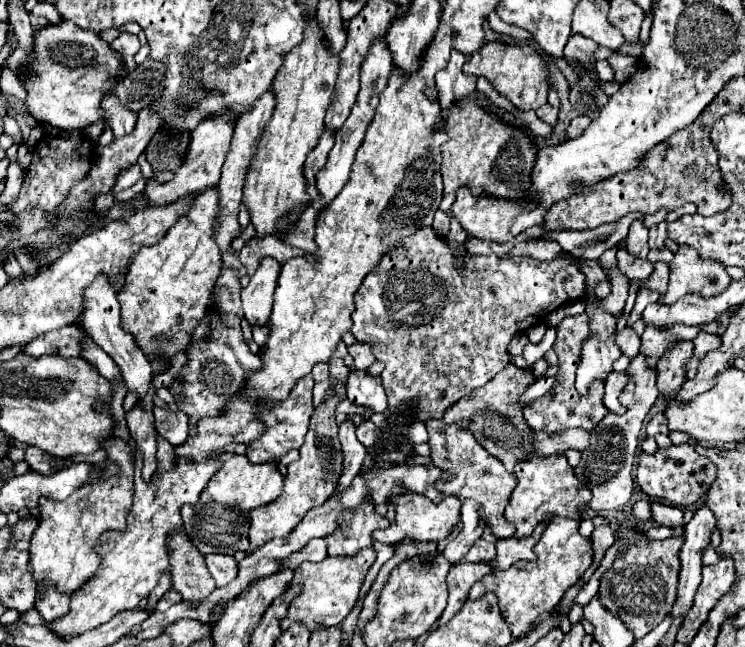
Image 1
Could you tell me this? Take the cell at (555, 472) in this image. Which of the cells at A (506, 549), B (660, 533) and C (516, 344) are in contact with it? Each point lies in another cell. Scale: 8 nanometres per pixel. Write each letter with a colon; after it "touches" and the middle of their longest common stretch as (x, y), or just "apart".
A: touches (529, 535)
B: apart
C: apart

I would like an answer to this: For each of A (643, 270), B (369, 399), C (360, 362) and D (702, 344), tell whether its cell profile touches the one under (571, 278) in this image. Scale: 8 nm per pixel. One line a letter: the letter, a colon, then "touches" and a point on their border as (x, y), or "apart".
A: apart
B: touches (385, 393)
C: touches (370, 348)
D: apart

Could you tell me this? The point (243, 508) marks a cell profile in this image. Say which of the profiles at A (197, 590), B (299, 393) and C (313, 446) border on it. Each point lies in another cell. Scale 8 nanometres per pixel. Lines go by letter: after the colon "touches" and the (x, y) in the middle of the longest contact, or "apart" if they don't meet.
A: touches (193, 544)
B: touches (258, 462)
C: touches (260, 507)

